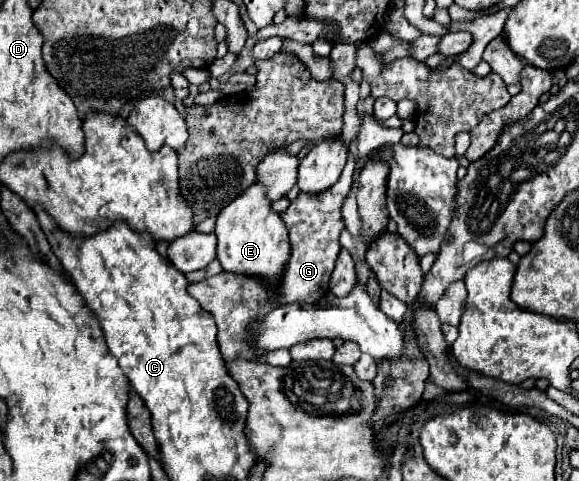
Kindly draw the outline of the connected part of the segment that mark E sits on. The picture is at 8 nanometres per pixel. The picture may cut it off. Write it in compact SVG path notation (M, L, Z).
M254 182L234 202L220 210L216 220L218 236L218 260L226 272L250 274L266 278L270 284L278 282L290 256L288 230L278 212L272 210L272 202L266 198L266 186Z

